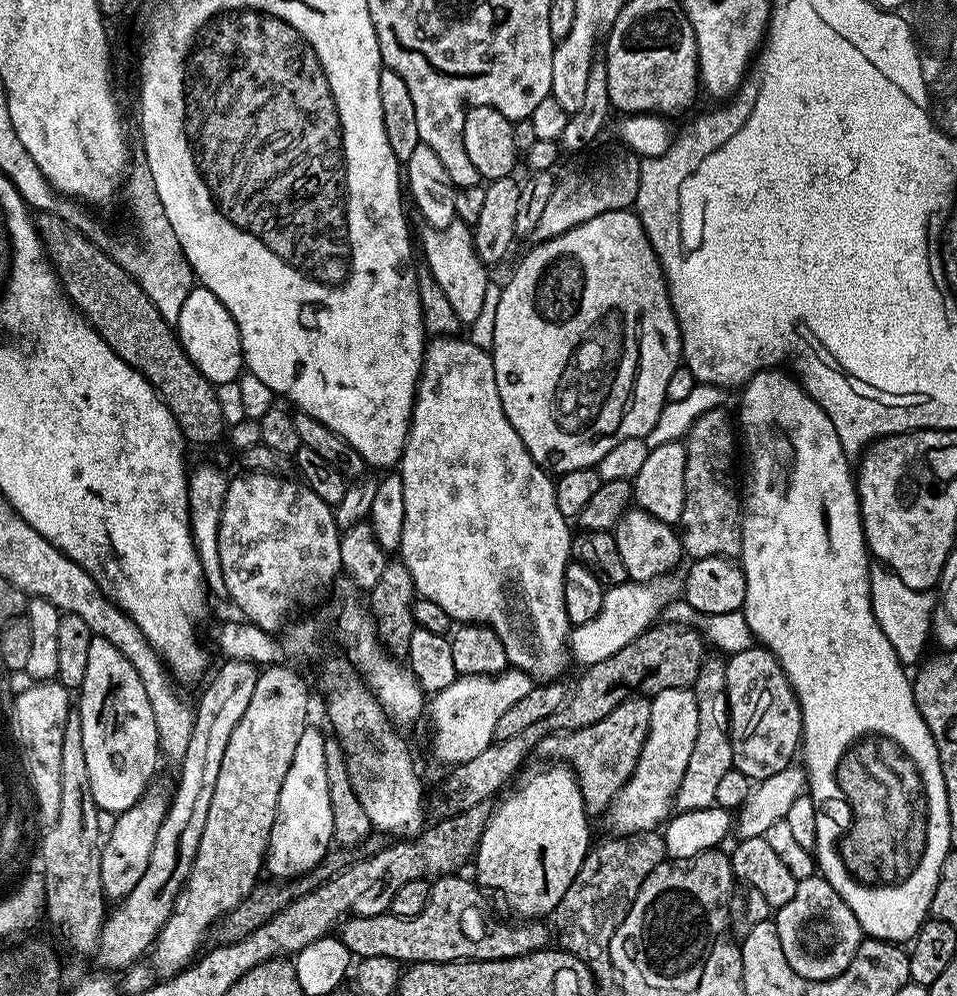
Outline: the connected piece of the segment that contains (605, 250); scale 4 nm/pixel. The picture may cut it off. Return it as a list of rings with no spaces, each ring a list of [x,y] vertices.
[[[609,212],[606,216],[590,218],[566,234],[558,234],[549,240],[542,240],[531,245],[533,248],[520,260],[520,265],[512,272],[512,277],[503,285],[498,301],[497,322],[494,323],[494,344],[490,353],[492,364],[496,368],[496,385],[498,398],[506,410],[506,418],[514,426],[518,438],[522,438],[528,447],[528,453],[534,462],[552,474],[591,468],[599,465],[602,458],[618,442],[626,438],[641,438],[644,432],[656,428],[656,416],[666,409],[666,392],[664,387],[670,383],[670,374],[682,364],[682,338],[678,330],[678,318],[672,314],[672,303],[667,291],[668,281],[664,279],[664,269],[660,267],[654,250],[648,247],[646,230],[640,227],[640,220],[635,214]]]

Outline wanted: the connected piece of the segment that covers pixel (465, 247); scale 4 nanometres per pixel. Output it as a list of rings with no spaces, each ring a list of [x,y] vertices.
[[[455,222],[445,229],[425,227],[424,237],[419,237],[418,244],[424,247],[423,263],[438,278],[438,286],[446,294],[450,306],[454,306],[454,314],[458,314],[461,325],[469,326],[481,313],[482,301],[490,275],[489,269],[478,258],[472,241],[472,229],[469,225]]]

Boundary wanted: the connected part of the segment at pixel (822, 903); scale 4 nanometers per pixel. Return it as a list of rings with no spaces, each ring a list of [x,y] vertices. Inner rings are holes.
[[[819,874],[797,883],[794,898],[786,906],[775,909],[774,923],[786,962],[790,962],[794,974],[802,974],[807,980],[829,980],[842,974],[850,966],[850,958],[854,958],[862,939],[854,910],[842,902],[840,895]]]

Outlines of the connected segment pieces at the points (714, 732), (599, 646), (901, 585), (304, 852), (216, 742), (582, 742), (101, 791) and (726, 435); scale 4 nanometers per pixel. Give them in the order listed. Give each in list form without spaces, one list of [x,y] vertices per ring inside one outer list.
[[[709,655],[705,659],[694,685],[698,702],[698,734],[694,738],[694,750],[690,754],[686,774],[682,774],[682,782],[676,791],[674,804],[681,812],[713,807],[716,803],[714,794],[718,791],[723,776],[733,768],[732,740],[728,737],[725,661],[719,655],[716,656]]]
[[[671,575],[659,577],[647,582],[625,582],[611,585],[605,591],[602,610],[590,622],[575,625],[570,632],[570,656],[580,666],[597,664],[602,658],[610,658],[610,654],[618,654],[622,646],[630,646],[638,634],[657,623],[664,607],[673,598],[679,597],[682,584],[679,579],[672,580]]]
[[[876,566],[871,569],[872,582],[872,609],[874,618],[882,626],[882,634],[890,640],[890,646],[898,654],[900,663],[905,666],[919,665],[925,655],[924,647],[932,636],[932,612],[936,609],[936,596],[925,594],[906,586],[902,578],[898,578],[893,572]]]
[[[315,726],[305,728],[302,738],[298,738],[297,748],[294,749],[290,770],[286,770],[286,778],[282,781],[282,794],[278,794],[278,810],[274,814],[274,826],[270,830],[266,853],[267,875],[277,881],[287,881],[310,872],[333,847],[334,814],[330,811],[330,788],[326,786],[325,739],[325,733],[320,733]]]
[[[225,659],[223,663],[216,673],[213,671],[207,677],[208,685],[200,701],[195,701],[194,731],[190,733],[186,754],[178,762],[180,781],[176,784],[176,793],[171,793],[166,818],[162,818],[162,826],[158,826],[158,838],[154,838],[150,862],[146,862],[142,878],[138,878],[138,886],[134,886],[134,890],[130,890],[130,894],[113,907],[116,909],[113,912],[111,909],[104,917],[104,926],[98,937],[98,952],[104,955],[104,964],[108,968],[127,969],[143,957],[140,956],[143,952],[145,955],[151,949],[174,910],[178,894],[188,883],[188,875],[198,854],[198,842],[202,842],[202,830],[206,830],[206,814],[210,814],[214,786],[218,786],[226,742],[230,742],[230,734],[234,734],[238,718],[246,714],[246,706],[261,674],[261,669],[248,660]]]
[[[635,695],[630,700],[623,700],[602,722],[594,722],[594,726],[582,726],[582,730],[573,732],[552,732],[542,742],[536,745],[535,755],[545,756],[548,762],[563,762],[571,768],[580,784],[584,795],[584,809],[588,811],[589,817],[596,818],[608,811],[612,799],[622,790],[622,786],[634,774],[634,766],[642,754],[642,746],[646,742],[648,723],[650,722],[650,703],[645,697]]]
[[[93,636],[90,650],[86,653],[86,678],[78,690],[78,711],[82,718],[82,750],[86,750],[86,770],[90,770],[90,791],[94,794],[96,807],[102,812],[115,812],[117,814],[130,810],[144,797],[144,791],[153,783],[152,775],[156,772],[156,760],[158,761],[160,756],[158,730],[154,722],[154,710],[150,710],[150,702],[146,698],[146,686],[142,686],[142,678],[138,678],[138,670],[134,670],[134,666],[130,666],[130,662],[123,654],[101,636]]]
[[[712,408],[704,412],[692,424],[688,432],[688,440],[683,441],[686,450],[686,502],[682,506],[682,518],[678,525],[680,546],[685,557],[701,560],[711,556],[727,556],[736,558],[740,555],[740,517],[742,515],[742,500],[738,495],[738,480],[732,477],[732,459],[738,452],[738,432],[734,420],[720,408]]]

